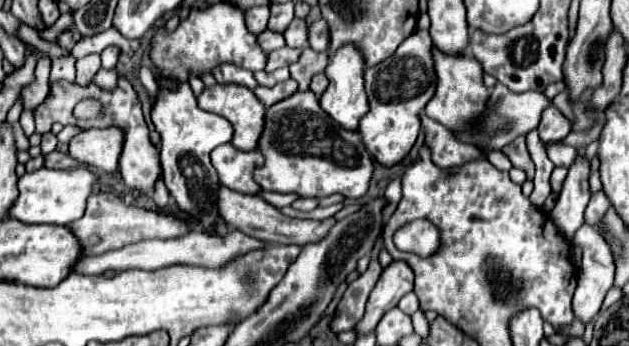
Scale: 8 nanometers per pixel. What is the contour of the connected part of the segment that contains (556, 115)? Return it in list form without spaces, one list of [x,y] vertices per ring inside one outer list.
[[[554,105],[548,107],[548,111],[542,113],[542,121],[538,125],[540,131],[540,139],[544,143],[550,141],[562,141],[570,131],[572,131],[572,123],[568,117],[564,117]]]

